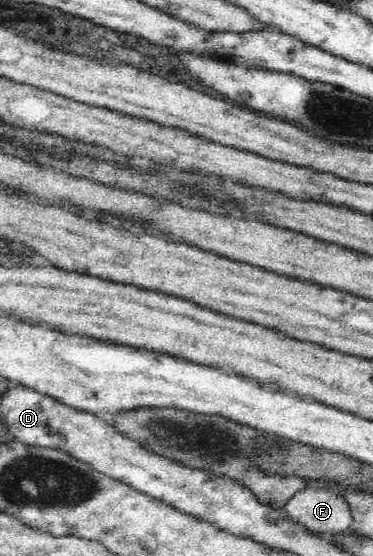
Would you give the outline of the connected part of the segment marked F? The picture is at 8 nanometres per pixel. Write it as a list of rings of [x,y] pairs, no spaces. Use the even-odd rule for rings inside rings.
[[[307,487],[295,493],[283,509],[294,522],[326,537],[352,525],[350,505],[331,488]]]

